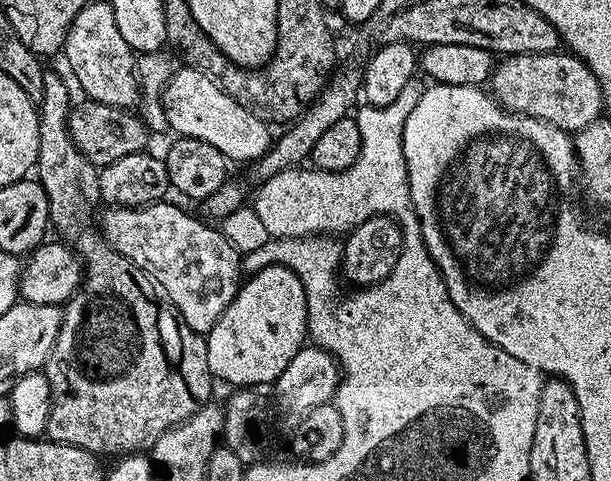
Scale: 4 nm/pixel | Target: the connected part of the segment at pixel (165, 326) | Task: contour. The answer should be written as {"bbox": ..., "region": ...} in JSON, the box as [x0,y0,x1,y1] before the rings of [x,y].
{"bbox":[36,68,216,456],"region":[[[51,68],[47,69],[43,76],[42,92],[37,107],[40,144],[38,145],[36,178],[37,181],[41,182],[44,192],[50,201],[50,225],[55,231],[58,229],[60,233],[66,234],[62,236],[64,236],[67,243],[72,244],[73,250],[78,253],[78,257],[82,259],[85,269],[88,271],[88,277],[78,287],[78,291],[70,297],[69,302],[65,303],[60,332],[56,336],[56,344],[52,344],[52,352],[48,356],[44,367],[44,373],[50,380],[51,401],[50,419],[46,421],[44,434],[51,442],[59,442],[65,446],[78,446],[81,450],[86,450],[90,454],[99,456],[105,456],[105,454],[125,456],[150,452],[153,451],[156,440],[160,440],[160,436],[164,436],[164,432],[168,432],[174,426],[179,426],[182,422],[188,421],[193,414],[200,412],[200,408],[204,408],[211,401],[210,393],[213,392],[214,386],[216,387],[216,382],[208,368],[206,340],[203,335],[198,334],[192,328],[188,328],[184,316],[180,316],[180,312],[172,305],[170,299],[154,285],[153,280],[140,268],[136,268],[136,264],[132,264],[132,260],[128,260],[123,254],[112,249],[102,235],[101,229],[96,228],[96,218],[93,218],[93,214],[94,202],[97,203],[100,199],[99,167],[90,163],[88,156],[84,156],[80,152],[80,148],[76,148],[76,144],[72,140],[70,129],[68,128],[68,120],[72,109],[70,90],[62,83],[61,76],[56,71],[51,70]]]}

